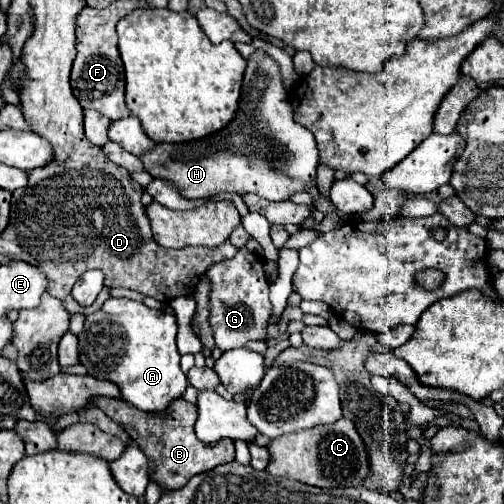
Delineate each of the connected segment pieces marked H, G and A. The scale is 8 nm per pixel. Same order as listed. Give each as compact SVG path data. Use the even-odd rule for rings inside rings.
M256 50L244 74L238 114L224 130L194 142L156 144L154 150L144 152L140 160L152 178L172 182L188 200L210 198L220 192L236 192L240 196L252 192L266 200L280 202L288 200L294 192L306 190L306 184L316 180L318 150L312 132L294 122L276 60ZM270 164L274 164L280 174L272 174Z
M240 248L228 262L216 262L208 268L206 278L212 280L210 292L210 326L220 350L246 346L250 340L266 340L266 320L270 318L272 304L268 298L270 282L264 274L262 258L246 248Z
M108 298L104 306L86 316L84 328L78 334L80 364L90 376L100 380L110 380L122 390L122 398L144 412L164 412L168 404L180 398L188 386L186 374L180 370L180 352L176 348L176 316L162 310L152 310L142 302L130 298Z

